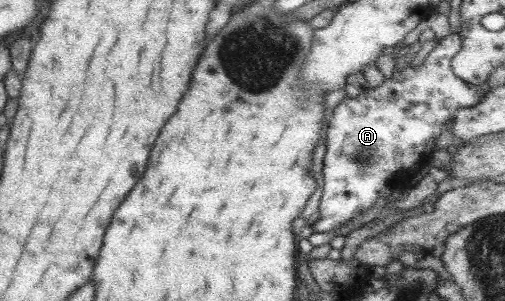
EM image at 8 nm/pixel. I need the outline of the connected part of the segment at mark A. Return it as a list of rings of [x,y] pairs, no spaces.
[[[452,33],[437,40],[426,47],[422,55],[422,62],[414,68],[402,68],[400,72],[393,72],[391,78],[386,78],[380,86],[366,89],[355,98],[344,97],[334,104],[332,114],[328,118],[325,152],[322,160],[322,192],[318,205],[318,219],[312,225],[313,232],[330,232],[348,220],[356,218],[358,214],[366,212],[376,204],[376,200],[388,188],[406,188],[411,170],[415,162],[423,162],[429,158],[438,135],[443,131],[442,124],[451,120],[459,108],[474,106],[484,94],[476,88],[457,78],[452,73],[451,58],[460,50],[461,39],[458,33]]]

